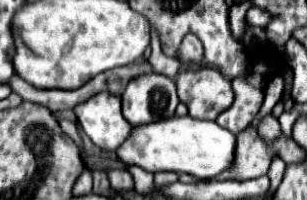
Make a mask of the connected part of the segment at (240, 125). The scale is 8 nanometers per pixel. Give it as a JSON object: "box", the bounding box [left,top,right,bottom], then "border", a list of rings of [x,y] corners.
{"box":[216,77,264,135],"border":[[[244,77],[232,81],[232,91],[234,91],[234,103],[226,111],[222,111],[222,115],[218,115],[216,121],[230,133],[238,135],[238,131],[244,131],[260,111],[264,91],[248,85]]]}

